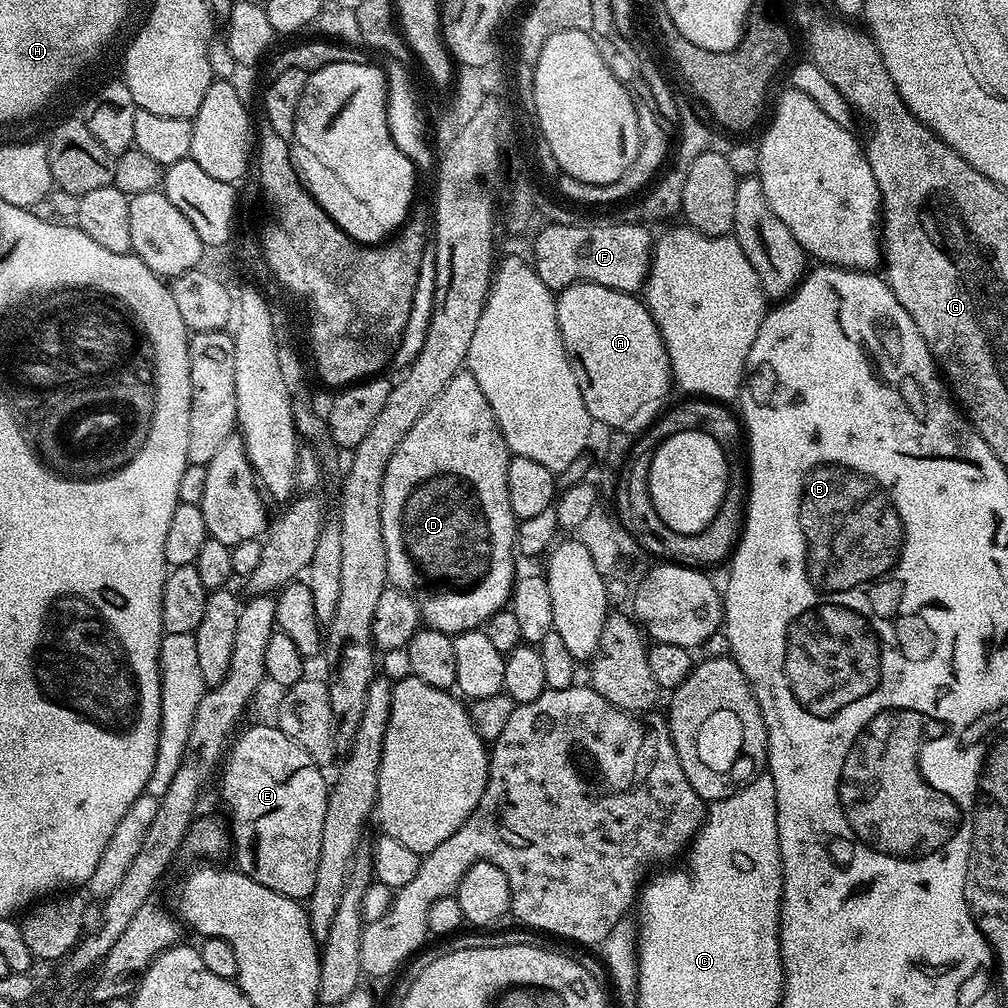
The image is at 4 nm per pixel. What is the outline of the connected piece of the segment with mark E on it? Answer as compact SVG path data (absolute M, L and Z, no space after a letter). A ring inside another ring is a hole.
M275 723L268 724L252 724L244 733L237 735L231 741L230 747L227 749L226 755L222 760L222 770L224 773L220 776L220 796L224 799L224 804L228 807L227 823L230 825L230 844L236 848L235 867L239 871L244 872L250 878L254 878L254 882L262 882L262 886L266 886L270 890L274 890L278 894L286 894L286 898L307 901L310 890L314 890L314 878L318 874L318 850L322 850L322 821L326 818L326 802L328 801L329 781L324 781L321 765L314 762L314 758L310 758L310 754L306 754L306 750L302 750L302 746L298 746L298 742L294 742L286 734L282 734L282 730L276 727Z

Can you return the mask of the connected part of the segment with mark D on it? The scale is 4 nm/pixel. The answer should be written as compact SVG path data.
M461 370L456 373L448 385L434 398L431 406L424 411L422 418L410 426L406 438L398 442L398 450L394 450L394 458L386 466L386 474L382 482L382 538L386 542L386 566L388 567L388 584L404 592L416 603L419 619L425 625L439 632L455 634L479 629L499 608L505 607L512 598L512 585L518 579L516 572L516 515L510 510L510 494L506 482L506 470L510 453L500 433L498 422L494 418L494 410L490 410L490 402L486 402L486 394L482 394L482 386L474 382L471 372Z

